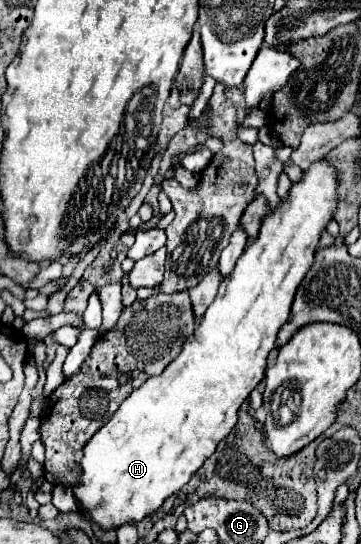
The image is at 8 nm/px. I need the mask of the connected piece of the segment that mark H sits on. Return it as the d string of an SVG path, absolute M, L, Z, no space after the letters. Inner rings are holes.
M316 160L302 178L292 184L288 196L264 220L258 238L246 246L238 258L234 272L218 290L214 302L208 306L200 326L184 342L182 352L166 366L160 376L148 378L136 388L128 400L120 404L110 422L102 426L84 448L82 482L74 486L74 496L82 502L84 512L102 528L118 528L126 522L138 522L164 504L164 500L180 490L190 476L210 458L220 440L224 440L236 426L238 410L250 392L264 378L268 356L276 348L276 336L290 316L292 300L300 280L314 264L320 244L320 234L334 218L338 208L338 172L326 160Z

